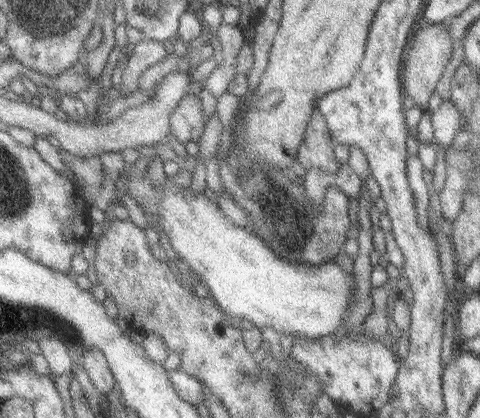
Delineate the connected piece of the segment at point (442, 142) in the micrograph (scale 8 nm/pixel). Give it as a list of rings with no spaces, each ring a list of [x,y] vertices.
[[[442,100],[437,109],[430,114],[433,129],[432,144],[442,150],[449,146],[456,136],[460,123],[462,123],[462,115],[449,100]]]

